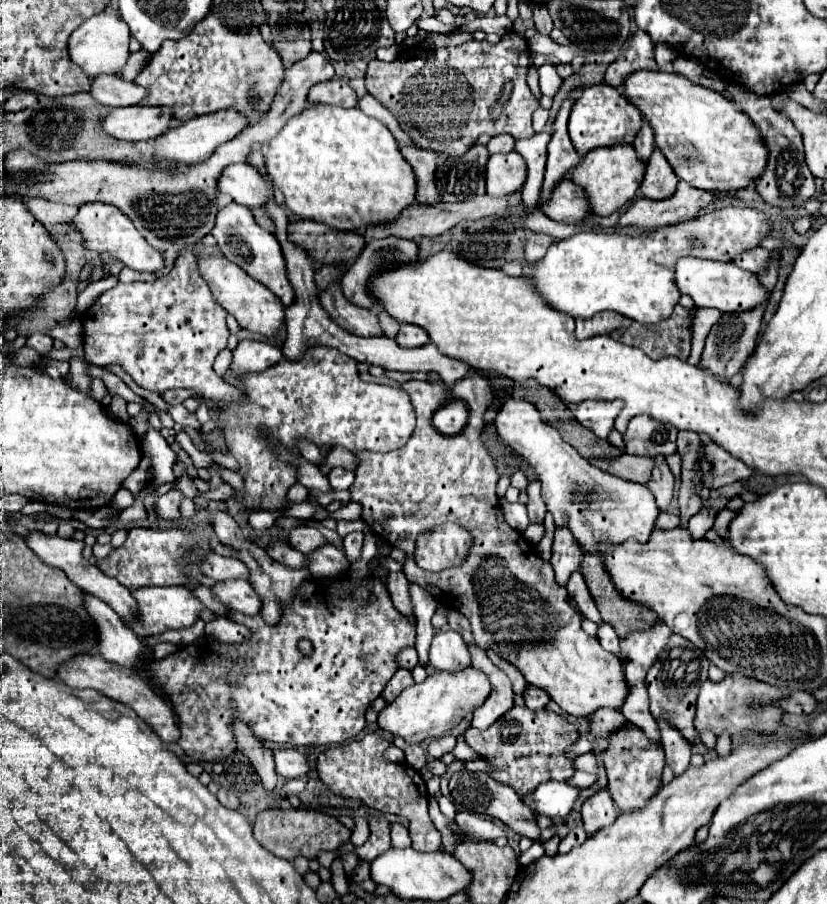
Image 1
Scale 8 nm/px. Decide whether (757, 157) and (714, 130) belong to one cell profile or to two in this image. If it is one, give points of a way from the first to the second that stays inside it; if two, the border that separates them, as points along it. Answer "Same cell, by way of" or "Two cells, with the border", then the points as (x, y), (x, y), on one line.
Same cell, by way of (756, 154)

